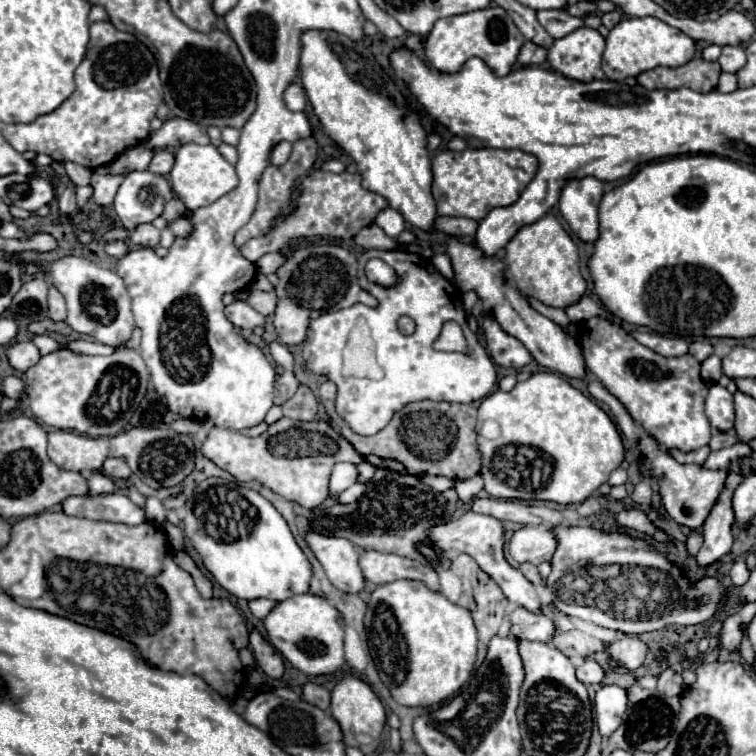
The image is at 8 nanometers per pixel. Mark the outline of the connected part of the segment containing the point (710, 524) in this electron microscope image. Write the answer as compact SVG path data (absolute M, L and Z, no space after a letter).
M730 471L730 475L726 475L726 491L722 491L722 495L718 497L718 503L712 507L710 515L702 525L704 545L696 555L696 561L700 567L706 567L718 561L732 547L732 541L734 541L732 525L736 521L732 511L732 493L734 493L734 487L738 487L738 483L742 483L742 479L738 479L738 475Z

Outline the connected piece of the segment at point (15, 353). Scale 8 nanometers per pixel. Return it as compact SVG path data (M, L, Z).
M28 341L28 343L12 343L10 347L8 347L8 351L6 351L6 355L8 355L8 361L10 361L10 365L16 369L16 371L28 371L34 363L38 363L40 361L40 351L38 351L38 347L32 343L32 341Z

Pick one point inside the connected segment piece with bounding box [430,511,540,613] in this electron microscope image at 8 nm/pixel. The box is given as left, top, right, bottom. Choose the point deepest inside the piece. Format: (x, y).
(480, 536)

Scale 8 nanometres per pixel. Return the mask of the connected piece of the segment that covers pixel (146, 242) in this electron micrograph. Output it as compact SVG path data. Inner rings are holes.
M144 223L144 225L138 225L132 235L130 235L130 241L138 247L156 247L160 243L160 231L152 225L152 223Z

